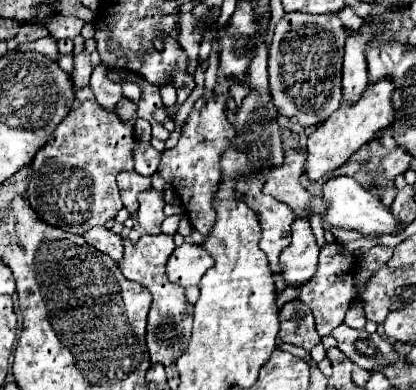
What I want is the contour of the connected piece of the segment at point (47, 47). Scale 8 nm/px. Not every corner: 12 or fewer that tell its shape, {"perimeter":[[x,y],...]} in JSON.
{"perimeter":[[52,36],[24,44],[26,50],[40,52],[56,62],[58,46]]}

